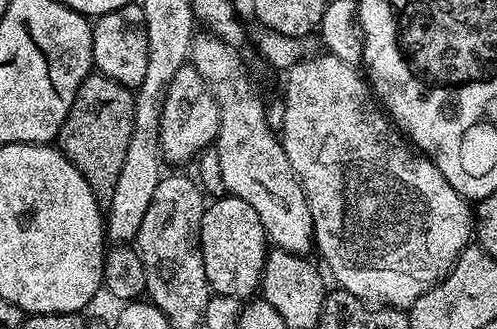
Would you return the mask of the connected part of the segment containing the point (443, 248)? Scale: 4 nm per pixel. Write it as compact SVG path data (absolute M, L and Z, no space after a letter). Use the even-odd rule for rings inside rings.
M320 52L317 58L304 56L299 61L294 62L293 66L286 70L288 79L284 82L284 93L282 99L285 102L286 114L285 124L282 129L282 141L284 143L284 151L286 156L290 156L290 164L294 164L294 172L300 178L302 188L306 192L306 200L310 204L310 212L312 213L312 233L314 235L314 246L324 257L323 265L328 265L327 273L336 277L335 285L339 289L350 292L354 296L358 296L363 302L367 302L373 306L395 306L397 308L407 308L414 304L414 300L418 300L418 296L422 296L426 292L430 292L430 288L434 288L443 278L447 278L451 272L452 266L460 258L460 253L464 251L464 247L469 245L470 239L474 234L474 210L470 205L469 199L462 197L454 188L450 188L450 180L446 180L446 176L442 176L442 172L438 172L438 168L432 162L431 158L420 153L399 130L396 129L391 118L384 112L383 106L380 105L375 94L372 93L372 87L368 85L365 75L360 72L354 73L354 68L350 64L346 64L346 60L338 60L333 54ZM342 166L380 166L380 168L388 168L388 174L392 176L392 198L390 198L390 208L396 208L392 212L396 214L338 214L338 200L340 200L340 190L344 184L344 168Z

